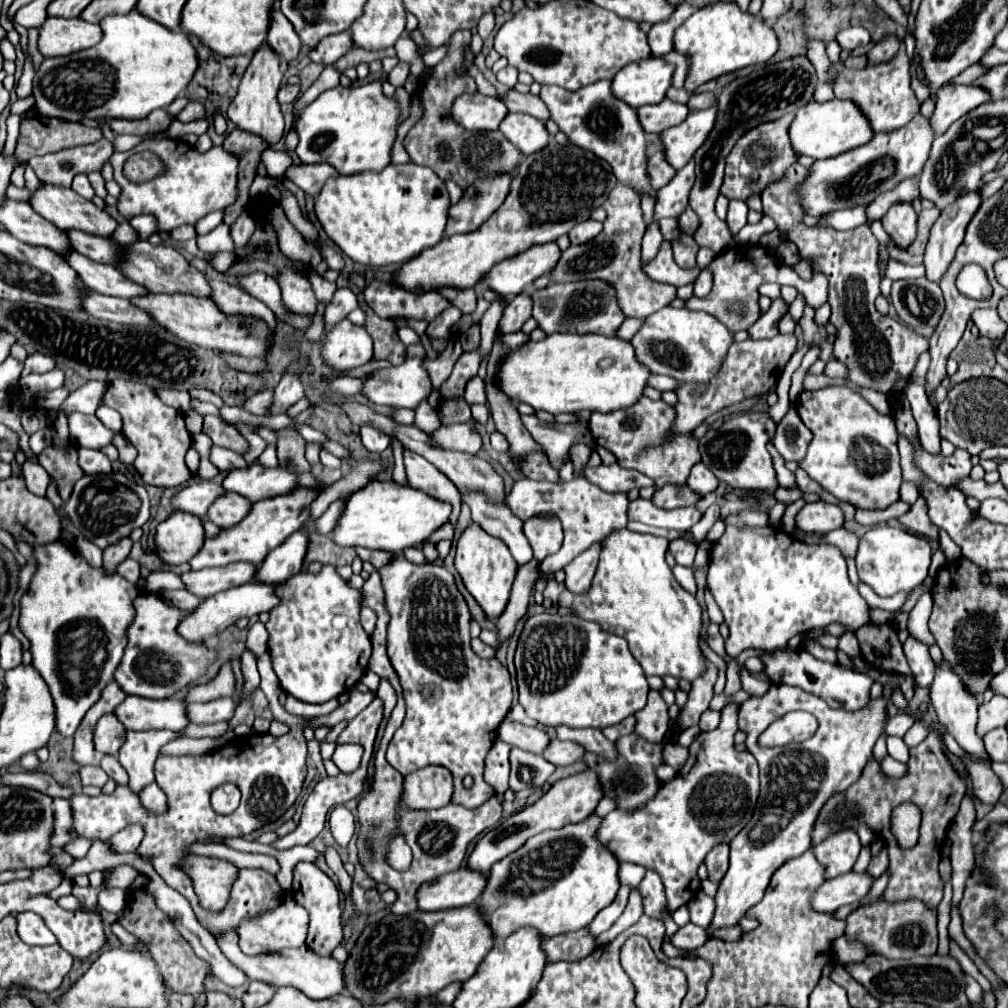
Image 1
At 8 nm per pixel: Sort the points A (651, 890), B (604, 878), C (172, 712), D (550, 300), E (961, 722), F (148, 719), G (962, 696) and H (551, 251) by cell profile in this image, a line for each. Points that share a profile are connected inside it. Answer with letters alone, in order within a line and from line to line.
A
B
C F
D
E G
H

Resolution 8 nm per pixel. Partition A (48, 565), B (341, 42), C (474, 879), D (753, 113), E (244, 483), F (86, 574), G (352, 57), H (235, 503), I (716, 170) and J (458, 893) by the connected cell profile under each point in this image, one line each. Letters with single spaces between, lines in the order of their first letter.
A F
B
C J
D I
E
G
H

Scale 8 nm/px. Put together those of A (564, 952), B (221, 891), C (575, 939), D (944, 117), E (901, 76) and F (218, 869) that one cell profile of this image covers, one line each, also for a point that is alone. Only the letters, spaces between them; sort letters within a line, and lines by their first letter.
A C
B F
D
E

